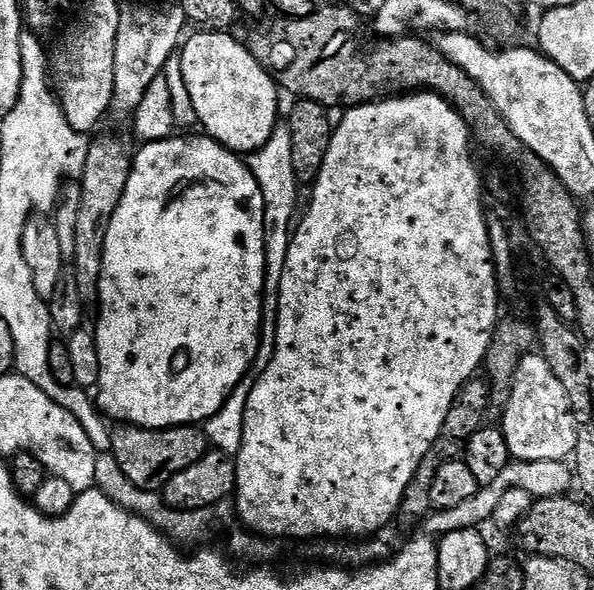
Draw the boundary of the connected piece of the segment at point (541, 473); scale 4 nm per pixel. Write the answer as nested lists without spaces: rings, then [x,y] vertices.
[[[518,460],[509,462],[506,470],[494,478],[494,482],[481,486],[474,494],[474,498],[469,498],[466,502],[461,502],[458,506],[451,507],[450,510],[435,510],[428,513],[422,521],[423,531],[433,538],[439,538],[450,534],[454,530],[466,530],[467,528],[479,529],[487,520],[493,519],[498,502],[502,494],[511,488],[521,488],[526,490],[534,498],[546,496],[563,496],[569,491],[568,487],[573,487],[574,473],[563,460],[543,460],[542,462],[530,462],[529,460]]]

